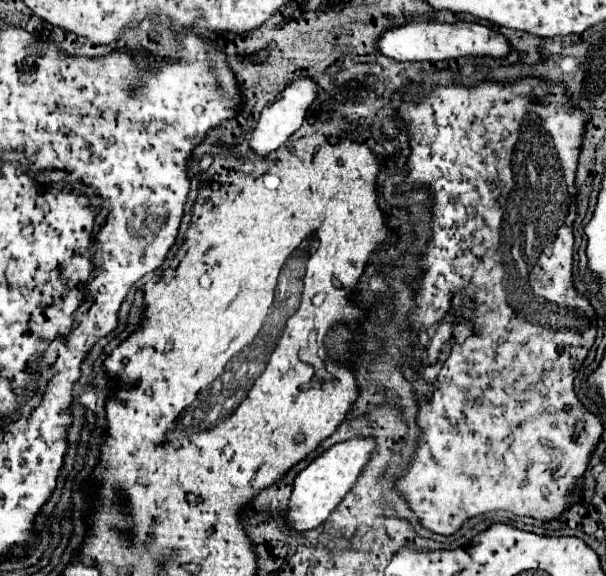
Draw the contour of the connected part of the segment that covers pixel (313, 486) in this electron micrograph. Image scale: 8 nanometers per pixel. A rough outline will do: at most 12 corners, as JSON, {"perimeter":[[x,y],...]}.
{"perimeter":[[352,438],[294,478],[286,526],[318,528],[354,486],[374,448]]}

